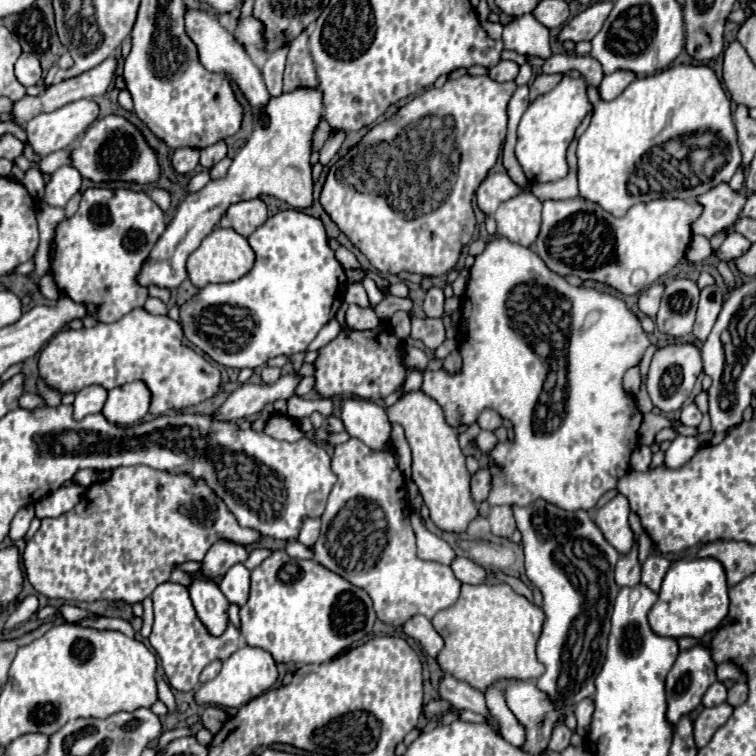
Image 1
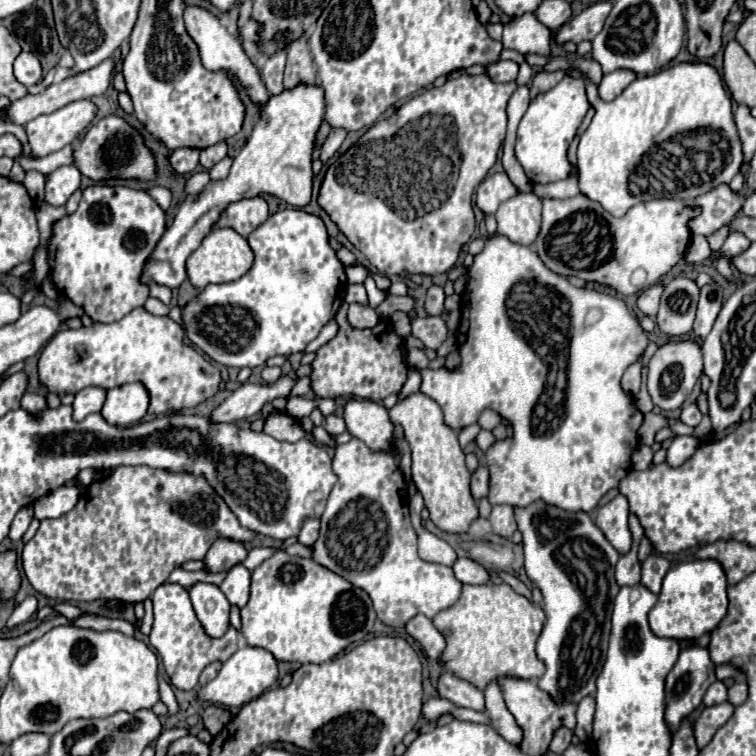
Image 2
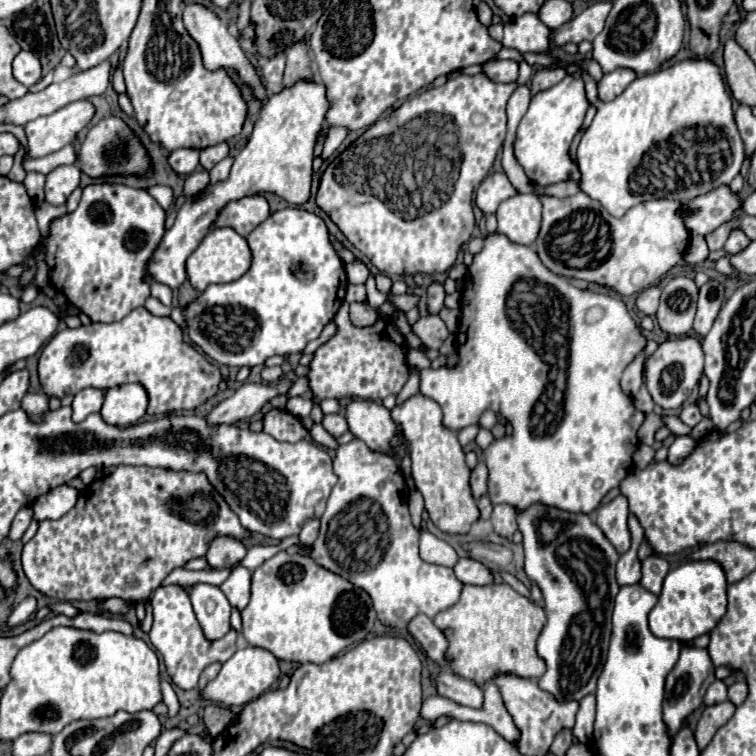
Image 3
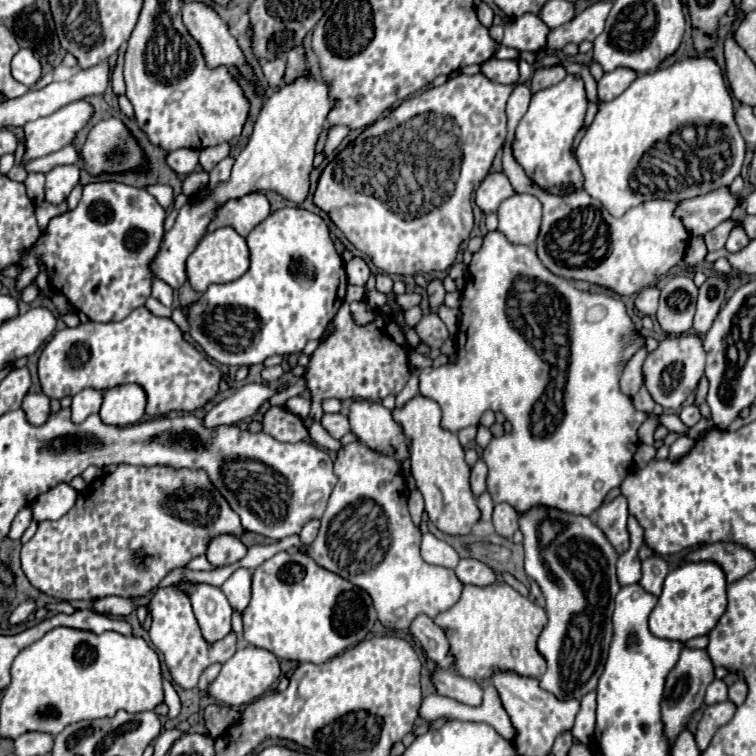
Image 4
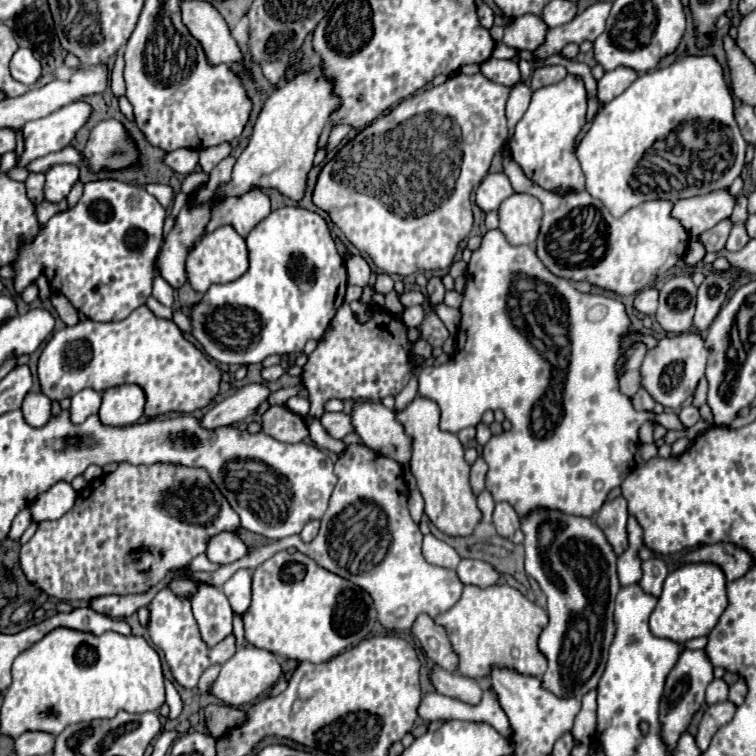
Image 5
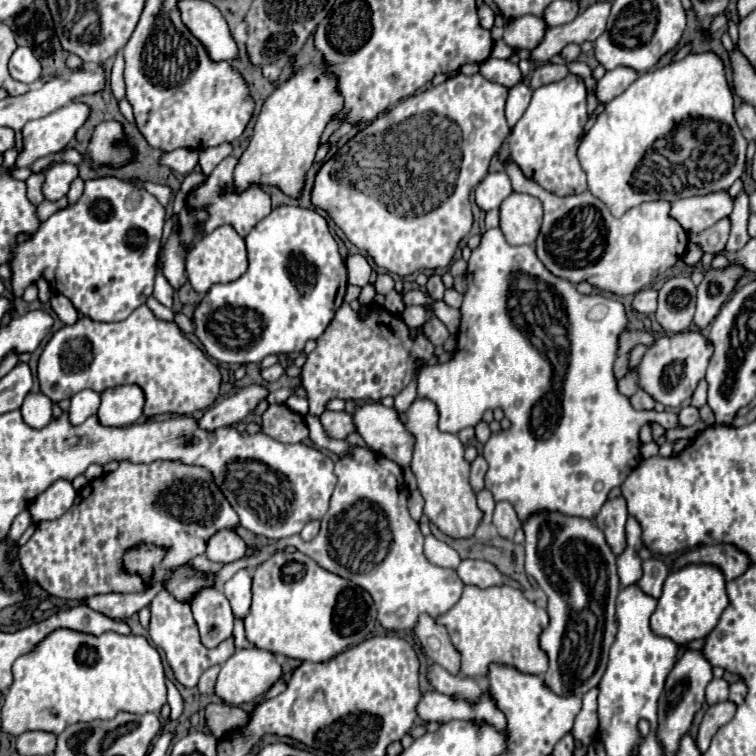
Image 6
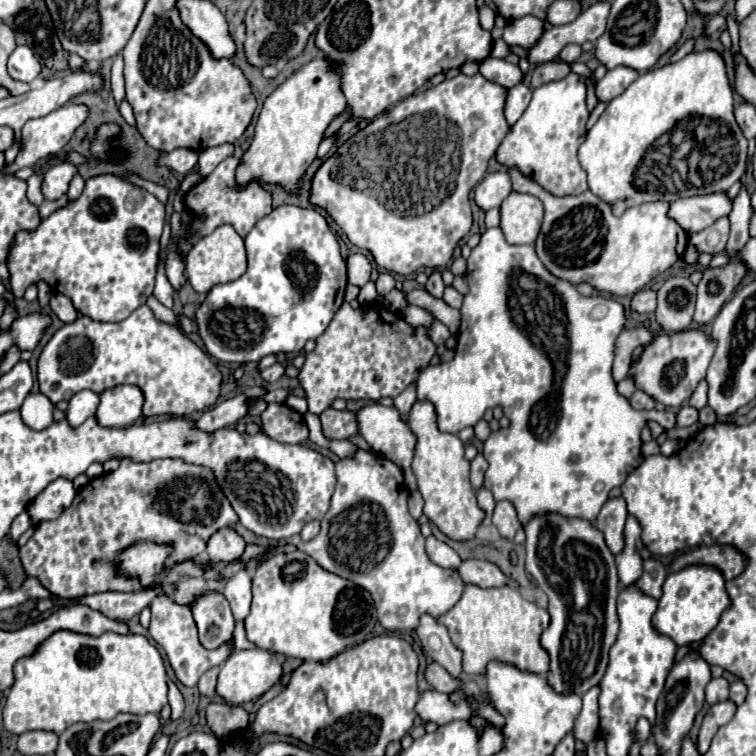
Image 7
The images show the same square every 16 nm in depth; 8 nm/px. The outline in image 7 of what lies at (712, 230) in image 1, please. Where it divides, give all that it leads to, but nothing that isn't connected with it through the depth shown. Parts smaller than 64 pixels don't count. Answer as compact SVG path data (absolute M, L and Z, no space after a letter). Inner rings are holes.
M714 192L706 196L680 198L670 204L668 216L674 218L688 234L700 232L712 226L718 218L728 216L732 210L732 200L726 192Z

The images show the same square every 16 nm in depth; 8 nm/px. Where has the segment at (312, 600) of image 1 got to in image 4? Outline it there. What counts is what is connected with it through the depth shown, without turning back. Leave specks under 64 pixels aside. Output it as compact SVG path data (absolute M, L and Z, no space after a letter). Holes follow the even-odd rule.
M278 552L262 566L258 566L252 574L252 600L248 608L242 612L244 622L244 638L248 644L270 650L274 656L294 662L314 662L322 664L330 658L338 656L342 650L356 646L372 632L376 622L376 610L372 606L372 598L356 588L352 582L344 580L342 576L318 566L306 554L288 554Z

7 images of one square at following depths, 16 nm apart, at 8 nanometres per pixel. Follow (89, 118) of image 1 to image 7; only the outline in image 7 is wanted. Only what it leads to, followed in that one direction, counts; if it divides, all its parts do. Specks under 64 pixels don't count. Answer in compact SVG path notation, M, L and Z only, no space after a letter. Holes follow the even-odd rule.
M66 104L66 106L58 108L56 112L50 112L50 114L44 116L44 118L28 120L28 122L24 124L24 128L22 128L22 148L20 148L16 160L14 160L10 166L4 168L4 172L14 174L14 172L20 170L20 168L32 166L32 164L34 164L36 160L40 160L40 158L46 158L46 156L50 156L50 154L60 152L60 150L70 142L70 138L74 136L76 128L84 124L86 116L88 116L88 106L84 106L84 104Z

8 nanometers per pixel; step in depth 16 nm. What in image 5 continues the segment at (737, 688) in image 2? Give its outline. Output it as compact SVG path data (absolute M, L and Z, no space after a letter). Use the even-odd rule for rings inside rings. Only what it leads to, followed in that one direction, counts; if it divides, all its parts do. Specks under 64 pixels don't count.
M744 680L734 682L730 686L730 702L734 702L736 706L740 706L744 702L744 698L746 698L746 692L748 692L748 688L746 688L746 682Z

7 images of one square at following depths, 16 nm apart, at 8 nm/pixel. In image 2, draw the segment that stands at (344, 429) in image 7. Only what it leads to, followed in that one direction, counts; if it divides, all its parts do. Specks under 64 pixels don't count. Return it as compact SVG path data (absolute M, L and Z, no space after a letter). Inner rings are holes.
M326 416L326 422L324 422L324 428L330 432L330 434L342 434L344 432L344 420L340 420L340 416Z

